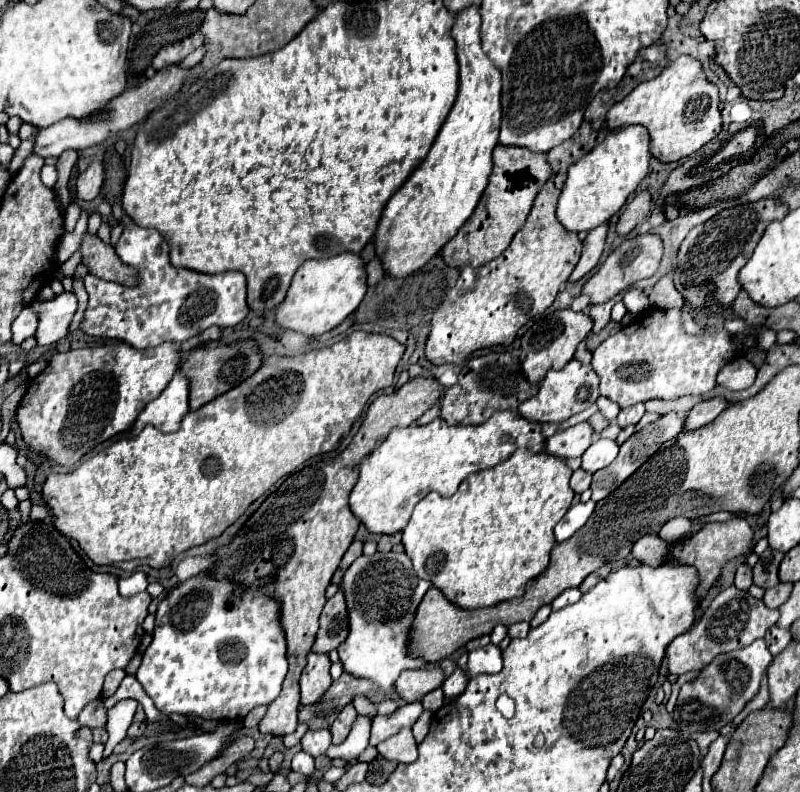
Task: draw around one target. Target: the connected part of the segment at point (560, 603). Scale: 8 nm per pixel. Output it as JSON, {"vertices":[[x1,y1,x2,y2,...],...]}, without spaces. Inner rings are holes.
{"vertices":[[568,588,568,590,564,590,558,598,554,598,554,602,552,602,552,610,560,610,560,608,566,608,566,606,570,606,570,604,574,604,578,598,582,596,582,592,578,590,578,588]]}

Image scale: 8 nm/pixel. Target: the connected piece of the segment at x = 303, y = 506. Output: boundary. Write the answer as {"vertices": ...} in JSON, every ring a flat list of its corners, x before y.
{"vertices":[[414,378,394,394,378,396,368,406,356,436,344,452,330,460,322,460,322,466,320,462,314,462,290,474,246,520,232,542,216,548,214,556,218,560,210,570,206,570,208,574,216,580,230,580,240,588,272,578,272,582,264,582,262,590,280,604,280,624,286,634,286,658,290,668,280,696,268,706,266,716,258,724,262,734,288,736,298,726,298,678,316,638,318,618,326,604,324,592,360,526,348,508,348,494,358,480,358,464,362,456,382,444,392,428,410,426,416,422,440,398,442,392,444,388,434,378]]}

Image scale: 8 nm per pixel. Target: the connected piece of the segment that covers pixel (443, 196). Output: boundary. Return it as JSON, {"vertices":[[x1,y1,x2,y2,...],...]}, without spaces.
{"vertices":[[468,6,456,14,452,38,456,40,456,56,460,64,456,102,426,160,388,200,374,236,376,254,380,256,386,274,396,278,420,270,458,232,474,212,488,184,488,176,492,174,492,150,498,144,502,118,502,74,482,50,478,6]]}

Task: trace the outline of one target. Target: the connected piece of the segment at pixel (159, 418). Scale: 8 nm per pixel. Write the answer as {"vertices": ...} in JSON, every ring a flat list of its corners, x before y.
{"vertices":[[176,372,170,384,164,388,164,392,140,412,132,426,132,434,136,436,148,424,162,432,176,432,184,414,190,410,188,396,190,396,188,378,184,372]]}

